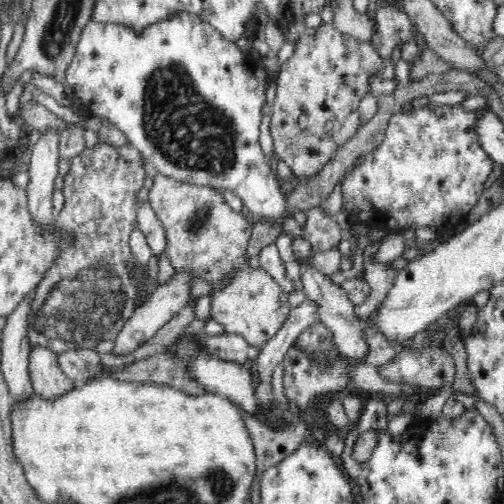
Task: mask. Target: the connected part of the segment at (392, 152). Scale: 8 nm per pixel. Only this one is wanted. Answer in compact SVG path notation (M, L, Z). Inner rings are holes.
M427 104L393 114L382 142L342 182L342 208L348 218L415 230L470 212L494 168L493 158L480 143L479 127L480 114L457 105Z

